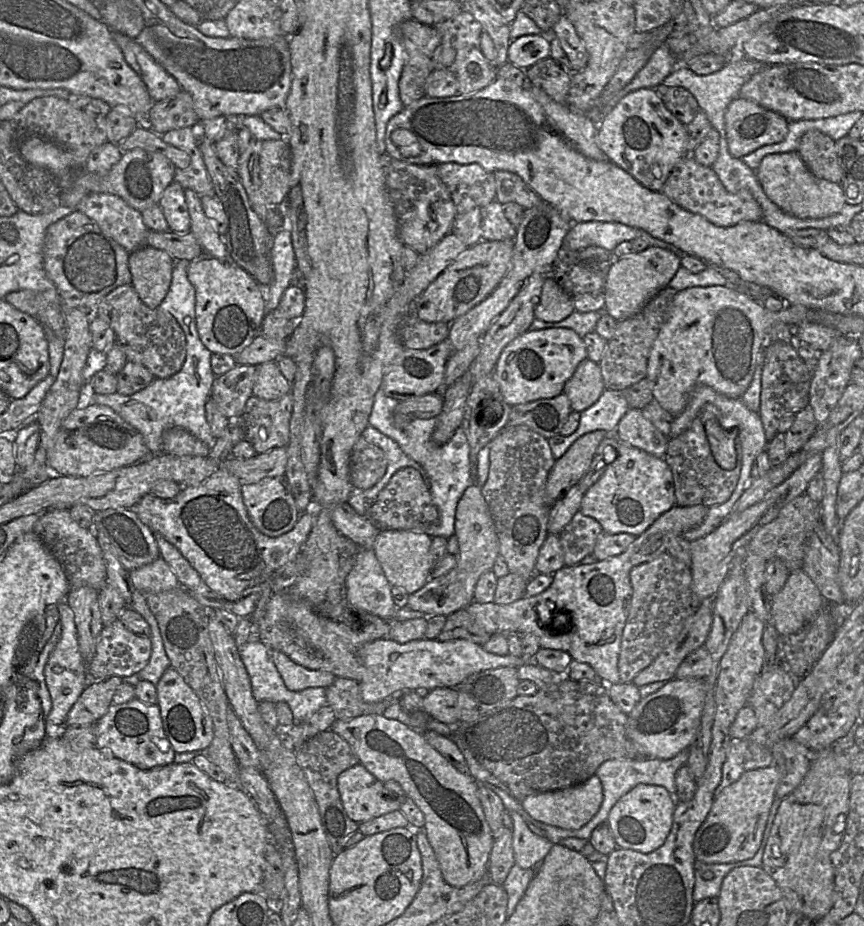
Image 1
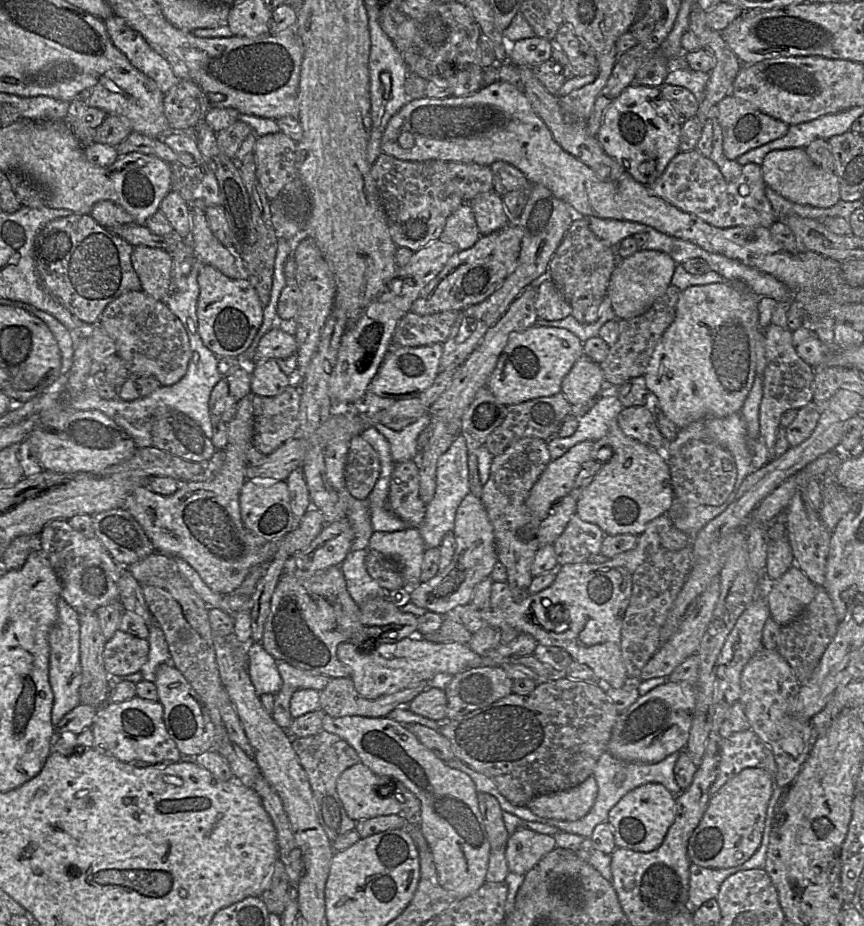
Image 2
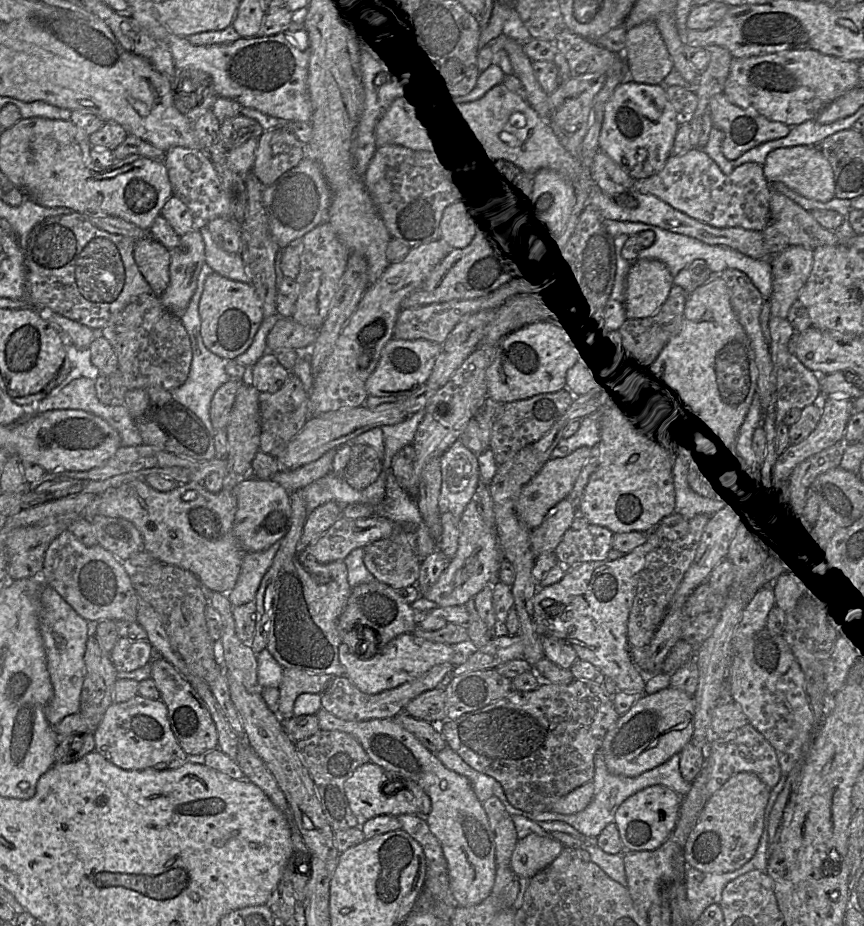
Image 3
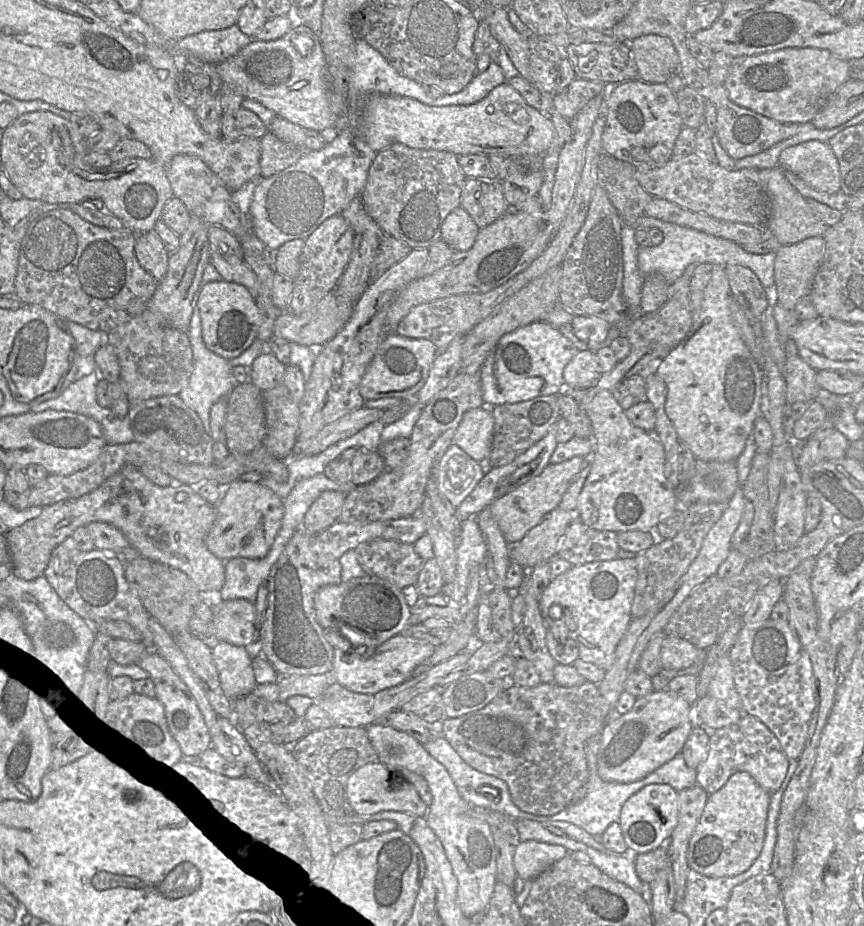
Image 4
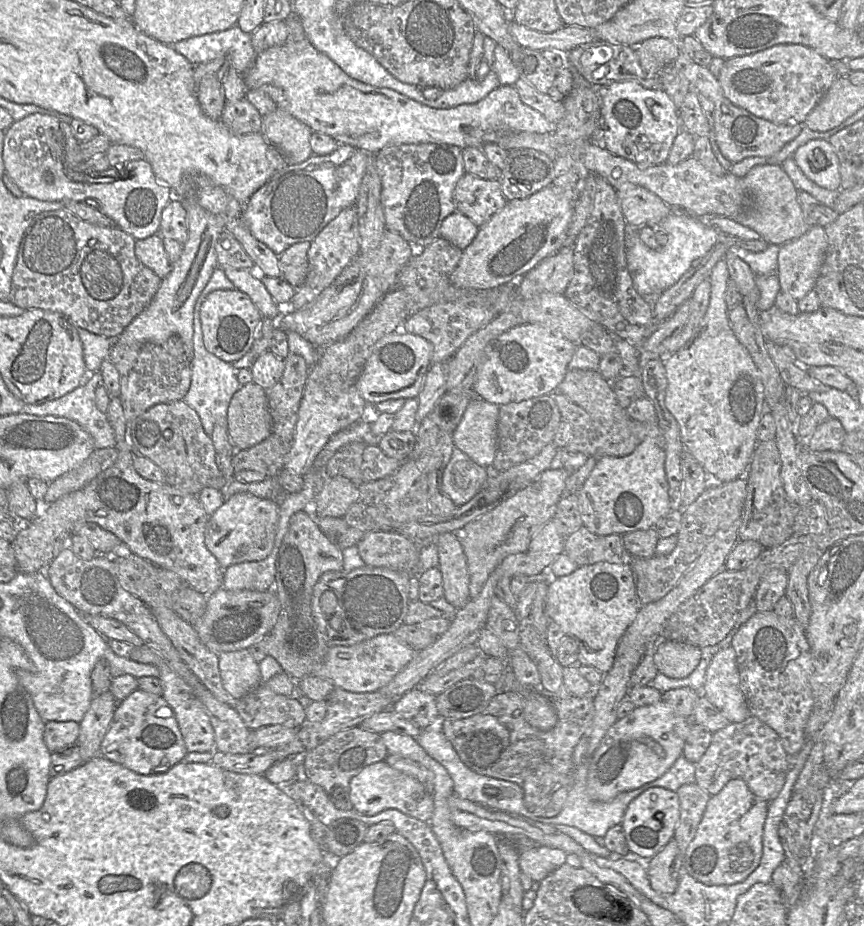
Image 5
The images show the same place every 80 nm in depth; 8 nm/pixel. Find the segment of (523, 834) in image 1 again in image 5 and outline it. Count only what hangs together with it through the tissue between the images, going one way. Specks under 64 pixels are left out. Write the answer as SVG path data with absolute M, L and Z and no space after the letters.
M535 846L519 851L519 868L534 883L539 883L552 871L565 863L564 851L546 846Z

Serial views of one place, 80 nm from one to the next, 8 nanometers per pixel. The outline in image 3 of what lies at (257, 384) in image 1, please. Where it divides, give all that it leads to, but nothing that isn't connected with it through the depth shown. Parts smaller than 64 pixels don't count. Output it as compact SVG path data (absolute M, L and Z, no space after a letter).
M266 351L252 366L251 385L253 385L259 392L274 393L281 389L290 373L290 371L278 362L273 352Z

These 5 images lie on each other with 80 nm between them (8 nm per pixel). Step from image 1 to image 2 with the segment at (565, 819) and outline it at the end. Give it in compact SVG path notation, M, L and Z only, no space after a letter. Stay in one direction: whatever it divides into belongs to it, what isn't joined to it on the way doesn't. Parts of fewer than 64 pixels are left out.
M591 775L581 784L561 792L533 798L527 807L536 815L556 820L575 821L592 808L598 794L598 785Z

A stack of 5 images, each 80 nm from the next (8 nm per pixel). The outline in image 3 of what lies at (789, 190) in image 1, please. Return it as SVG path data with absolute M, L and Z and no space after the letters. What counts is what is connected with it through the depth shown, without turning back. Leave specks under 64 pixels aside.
M800 145L775 149L767 155L763 171L769 184L781 182L808 199L828 202L835 197L834 173L819 146Z

